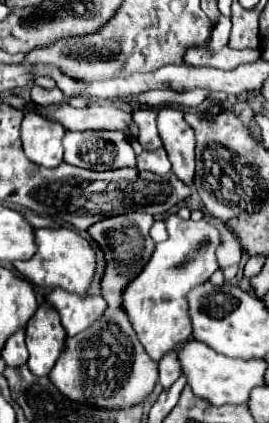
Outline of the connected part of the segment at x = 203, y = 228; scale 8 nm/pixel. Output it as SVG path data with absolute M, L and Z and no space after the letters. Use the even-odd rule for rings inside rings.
M169 213L165 217L165 225L169 239L157 243L149 263L125 287L121 303L137 333L137 339L153 361L159 361L167 351L191 335L187 291L197 287L197 283L207 281L219 269L215 249L221 245L221 235L213 223L205 219L185 221L175 213Z

